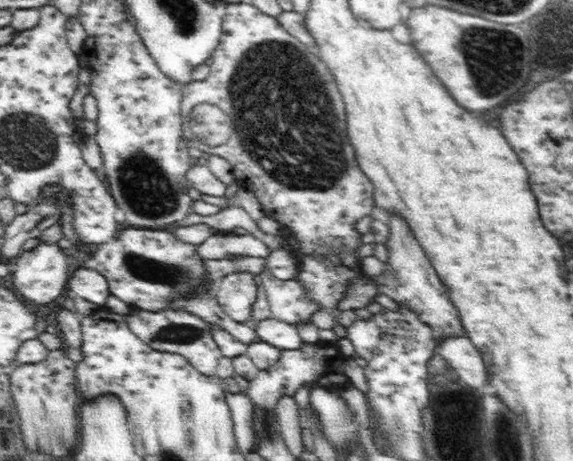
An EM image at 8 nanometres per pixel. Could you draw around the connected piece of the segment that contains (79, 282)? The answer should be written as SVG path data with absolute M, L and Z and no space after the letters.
M75 265L68 286L72 297L81 297L97 306L105 306L110 295L108 281L98 271Z

